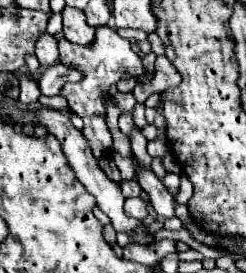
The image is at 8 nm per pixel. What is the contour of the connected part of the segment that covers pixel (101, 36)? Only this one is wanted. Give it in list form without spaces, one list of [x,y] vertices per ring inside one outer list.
[[[100,26],[96,30],[96,40],[92,46],[76,46],[76,44],[70,44],[66,38],[62,38],[58,42],[58,46],[60,46],[60,62],[70,68],[76,68],[84,74],[82,82],[66,84],[60,94],[66,96],[70,110],[74,114],[82,116],[82,120],[84,120],[82,134],[88,140],[94,156],[100,158],[102,154],[106,154],[108,148],[112,148],[112,136],[108,132],[106,118],[104,118],[104,114],[100,114],[100,108],[106,104],[106,100],[102,98],[102,92],[106,92],[112,84],[122,80],[122,74],[131,74],[133,77],[142,76],[145,72],[142,58],[132,50],[130,42],[126,38],[118,36],[118,32],[110,26]]]

